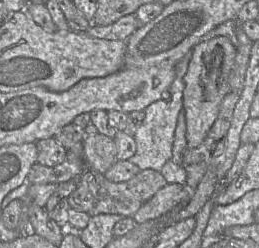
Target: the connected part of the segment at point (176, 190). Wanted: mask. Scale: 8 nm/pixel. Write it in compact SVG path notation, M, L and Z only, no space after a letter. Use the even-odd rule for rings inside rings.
M167 183L166 186L141 206L133 215L133 220L136 224L141 224L160 218L185 202L188 196L189 189L186 185Z

